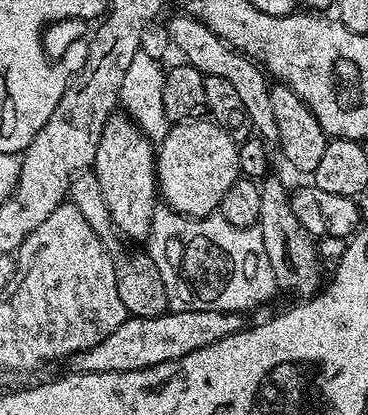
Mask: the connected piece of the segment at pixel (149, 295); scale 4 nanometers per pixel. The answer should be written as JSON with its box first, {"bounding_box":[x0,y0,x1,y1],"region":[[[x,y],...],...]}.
{"bounding_box":[69,171,169,317],"region":[[[93,171],[80,173],[71,182],[69,201],[70,204],[77,207],[77,211],[81,211],[81,215],[85,215],[85,223],[89,223],[89,227],[93,227],[93,231],[99,236],[101,243],[114,259],[117,295],[121,295],[121,303],[125,303],[125,311],[133,317],[160,317],[163,313],[168,312],[169,302],[165,283],[161,279],[161,271],[157,271],[157,263],[153,263],[151,254],[146,251],[138,253],[135,250],[138,248],[135,247],[123,249],[124,242],[121,240],[121,234],[113,223],[109,207],[105,205],[105,195],[101,195],[101,183],[97,183],[97,175]]]}

